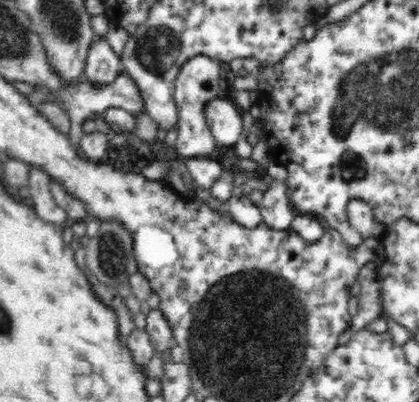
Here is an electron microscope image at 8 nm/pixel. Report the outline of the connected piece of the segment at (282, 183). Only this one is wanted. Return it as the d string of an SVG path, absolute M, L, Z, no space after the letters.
M270 161L268 168L262 173L268 173L272 177L272 179L267 179L270 187L263 193L261 201L257 204L263 221L274 229L288 230L297 212L292 207L292 201L289 198L286 168Z

